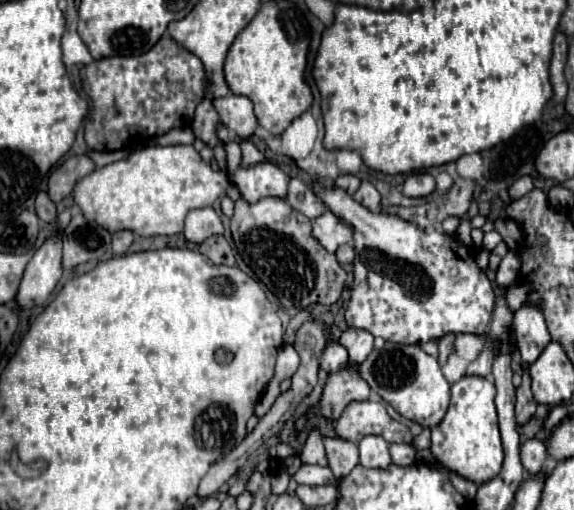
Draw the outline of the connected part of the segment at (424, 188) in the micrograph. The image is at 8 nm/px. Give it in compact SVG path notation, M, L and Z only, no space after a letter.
M413 172L403 182L403 194L409 198L421 198L435 190L435 178L427 172Z

